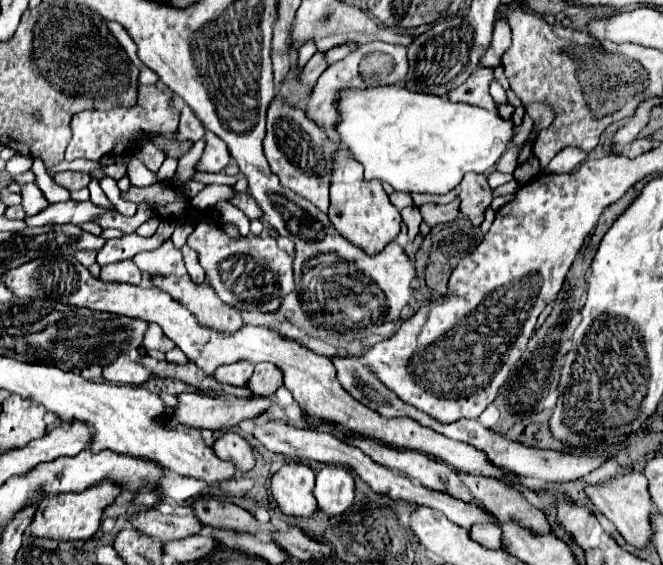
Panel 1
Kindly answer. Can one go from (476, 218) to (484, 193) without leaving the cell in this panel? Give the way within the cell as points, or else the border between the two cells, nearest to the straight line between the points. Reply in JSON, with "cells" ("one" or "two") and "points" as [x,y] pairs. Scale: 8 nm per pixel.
{"cells":"one","points":[[470,207]]}

